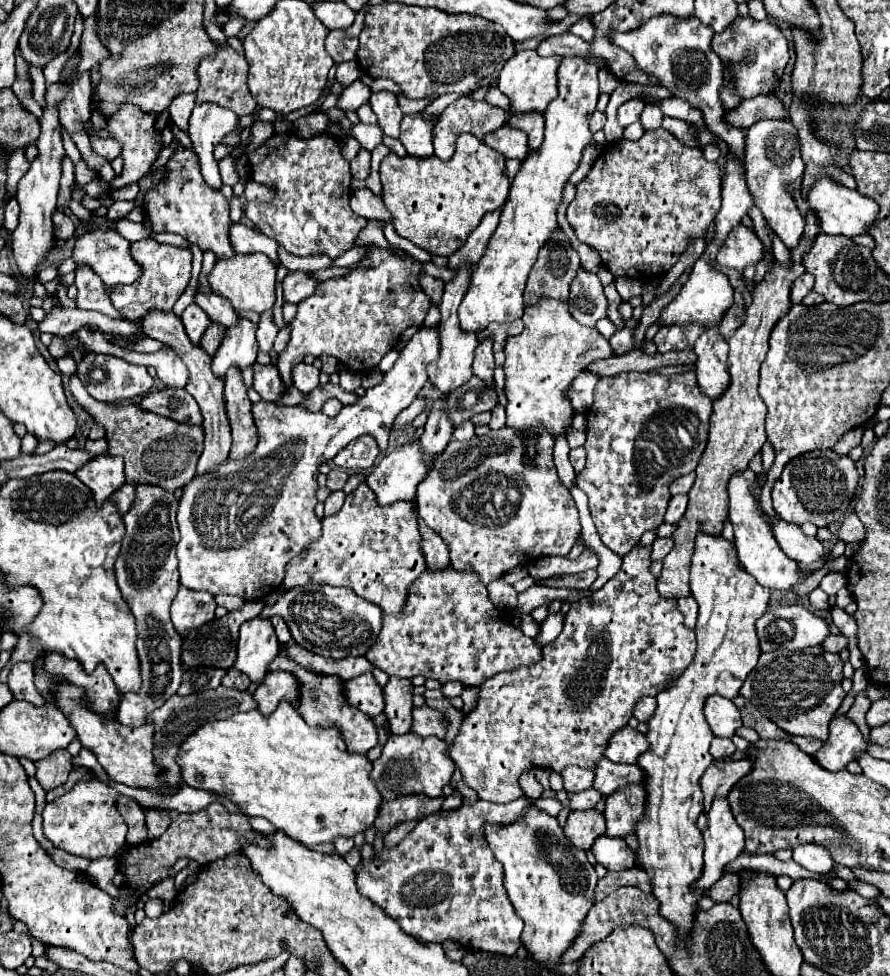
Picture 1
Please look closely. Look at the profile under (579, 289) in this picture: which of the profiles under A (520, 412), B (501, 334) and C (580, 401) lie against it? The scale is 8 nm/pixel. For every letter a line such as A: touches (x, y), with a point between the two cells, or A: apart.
A: touches (576, 319)
B: apart
C: apart

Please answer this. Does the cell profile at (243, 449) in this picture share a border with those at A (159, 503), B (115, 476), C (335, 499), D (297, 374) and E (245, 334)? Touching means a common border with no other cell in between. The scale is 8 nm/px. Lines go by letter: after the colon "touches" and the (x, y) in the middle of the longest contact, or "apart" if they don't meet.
A: apart
B: apart
C: apart
D: apart
E: touches (230, 368)

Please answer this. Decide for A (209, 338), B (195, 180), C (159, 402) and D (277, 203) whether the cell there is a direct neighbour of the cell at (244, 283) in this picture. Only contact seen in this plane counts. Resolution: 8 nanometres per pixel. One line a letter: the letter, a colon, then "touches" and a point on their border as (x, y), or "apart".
A: apart
B: touches (226, 257)
C: apart
D: apart

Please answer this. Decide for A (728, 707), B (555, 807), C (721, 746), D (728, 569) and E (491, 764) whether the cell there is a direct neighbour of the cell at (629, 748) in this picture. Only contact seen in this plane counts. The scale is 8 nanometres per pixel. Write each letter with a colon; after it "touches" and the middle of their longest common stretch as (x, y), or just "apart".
A: apart
B: apart
C: apart
D: touches (647, 749)
E: touches (610, 736)

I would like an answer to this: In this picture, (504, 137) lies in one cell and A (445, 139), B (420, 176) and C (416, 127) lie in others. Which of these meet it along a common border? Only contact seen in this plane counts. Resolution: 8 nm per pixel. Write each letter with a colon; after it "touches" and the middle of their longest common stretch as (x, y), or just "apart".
A: touches (494, 130)
B: touches (493, 149)
C: apart

